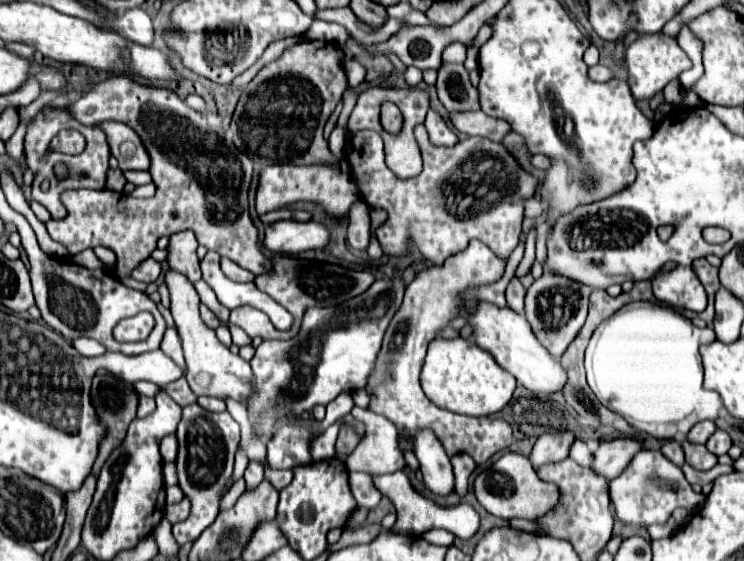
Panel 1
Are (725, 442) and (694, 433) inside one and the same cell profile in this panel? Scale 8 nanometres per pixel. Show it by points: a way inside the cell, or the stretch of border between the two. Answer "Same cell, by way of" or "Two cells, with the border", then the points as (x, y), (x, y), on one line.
Two cells, with the border (705, 445), (707, 443), (707, 440), (716, 432), (716, 430)

